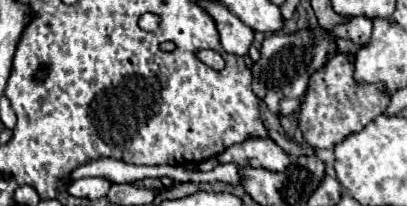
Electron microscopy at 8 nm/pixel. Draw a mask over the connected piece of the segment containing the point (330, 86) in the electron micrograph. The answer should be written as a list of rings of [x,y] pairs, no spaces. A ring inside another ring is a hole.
[[[336,38],[336,44],[338,44],[338,54],[320,72],[312,76],[308,94],[300,108],[298,126],[302,130],[304,142],[314,150],[334,148],[348,134],[360,132],[372,118],[380,116],[390,102],[384,90],[372,90],[372,86],[356,86],[356,82],[352,82],[352,64],[348,62],[346,54],[356,52],[358,46],[342,38]]]

